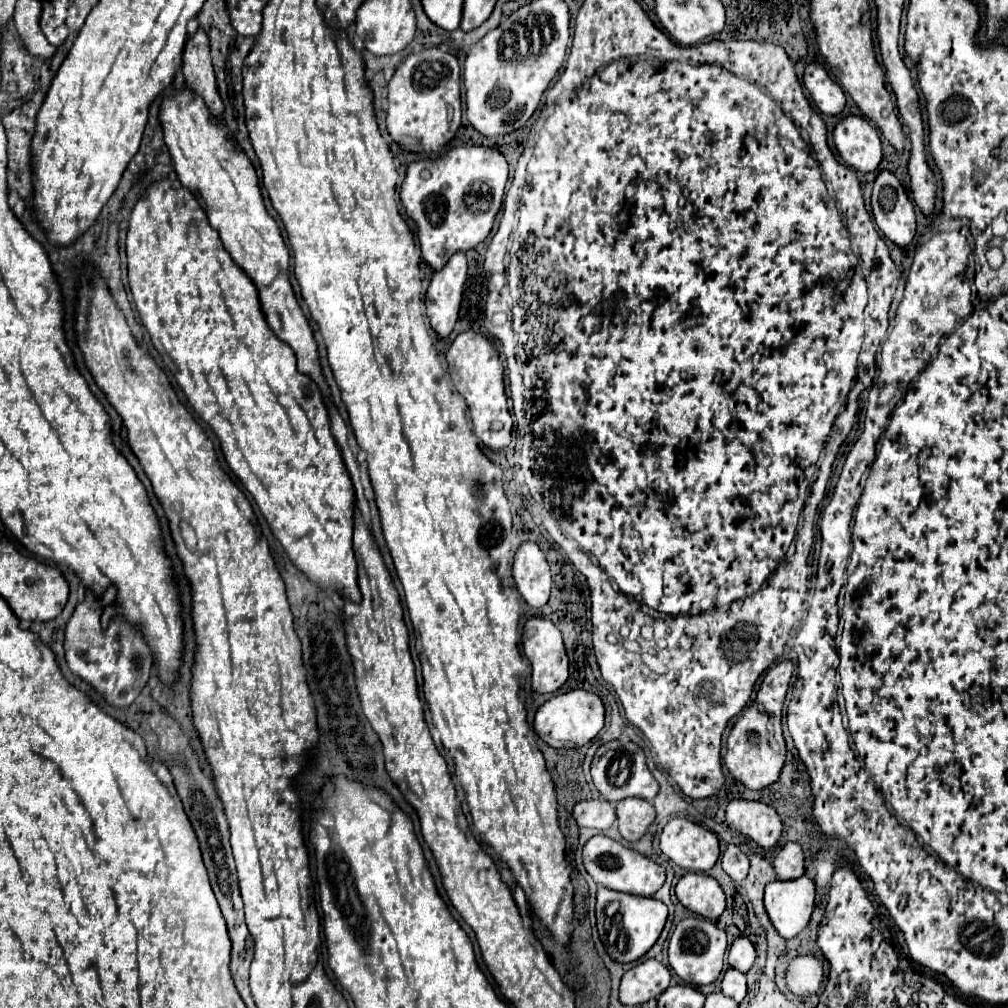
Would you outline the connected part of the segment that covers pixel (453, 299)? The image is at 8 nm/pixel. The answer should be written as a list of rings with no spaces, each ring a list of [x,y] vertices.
[[[457,253],[451,261],[433,275],[431,285],[425,293],[425,307],[431,329],[445,339],[457,321],[463,285],[467,279],[467,259],[465,253]]]

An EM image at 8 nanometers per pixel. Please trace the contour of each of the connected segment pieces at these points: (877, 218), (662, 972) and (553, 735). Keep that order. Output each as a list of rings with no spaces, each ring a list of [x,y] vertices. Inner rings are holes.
[[[881,171],[873,183],[873,221],[877,229],[897,247],[907,247],[915,237],[915,207],[911,205],[899,179]]]
[[[647,959],[625,971],[619,985],[619,1001],[631,1007],[647,1003],[649,999],[661,995],[669,987],[669,983],[669,969],[655,959]]]
[[[577,689],[547,699],[535,713],[533,729],[539,739],[543,739],[547,745],[555,749],[577,749],[595,739],[595,735],[603,729],[603,719],[605,719],[605,707],[601,699],[589,691]]]

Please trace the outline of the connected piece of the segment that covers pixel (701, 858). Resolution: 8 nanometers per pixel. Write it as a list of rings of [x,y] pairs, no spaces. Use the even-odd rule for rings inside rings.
[[[671,819],[659,837],[665,857],[687,871],[709,871],[719,859],[719,839],[715,833],[689,819]]]

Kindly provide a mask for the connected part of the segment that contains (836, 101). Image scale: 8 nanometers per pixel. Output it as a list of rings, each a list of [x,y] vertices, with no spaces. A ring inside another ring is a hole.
[[[811,63],[805,69],[803,85],[811,93],[817,109],[825,115],[839,115],[845,107],[845,93],[843,89],[829,77],[823,65]]]

